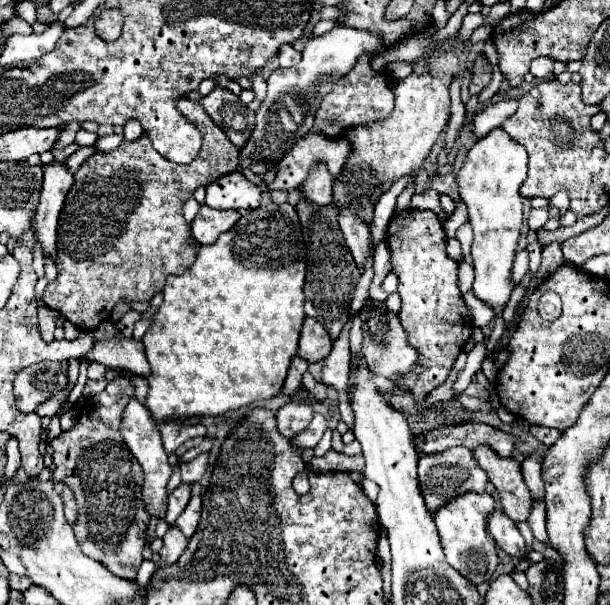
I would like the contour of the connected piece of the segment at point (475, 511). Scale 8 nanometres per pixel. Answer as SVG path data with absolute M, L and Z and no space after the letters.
M468 492L454 498L434 514L434 522L438 526L438 534L448 564L458 572L462 572L462 576L476 586L482 584L484 580L490 580L498 566L496 542L490 540L488 536L488 516L492 516L494 510L496 510L496 500L490 494Z

